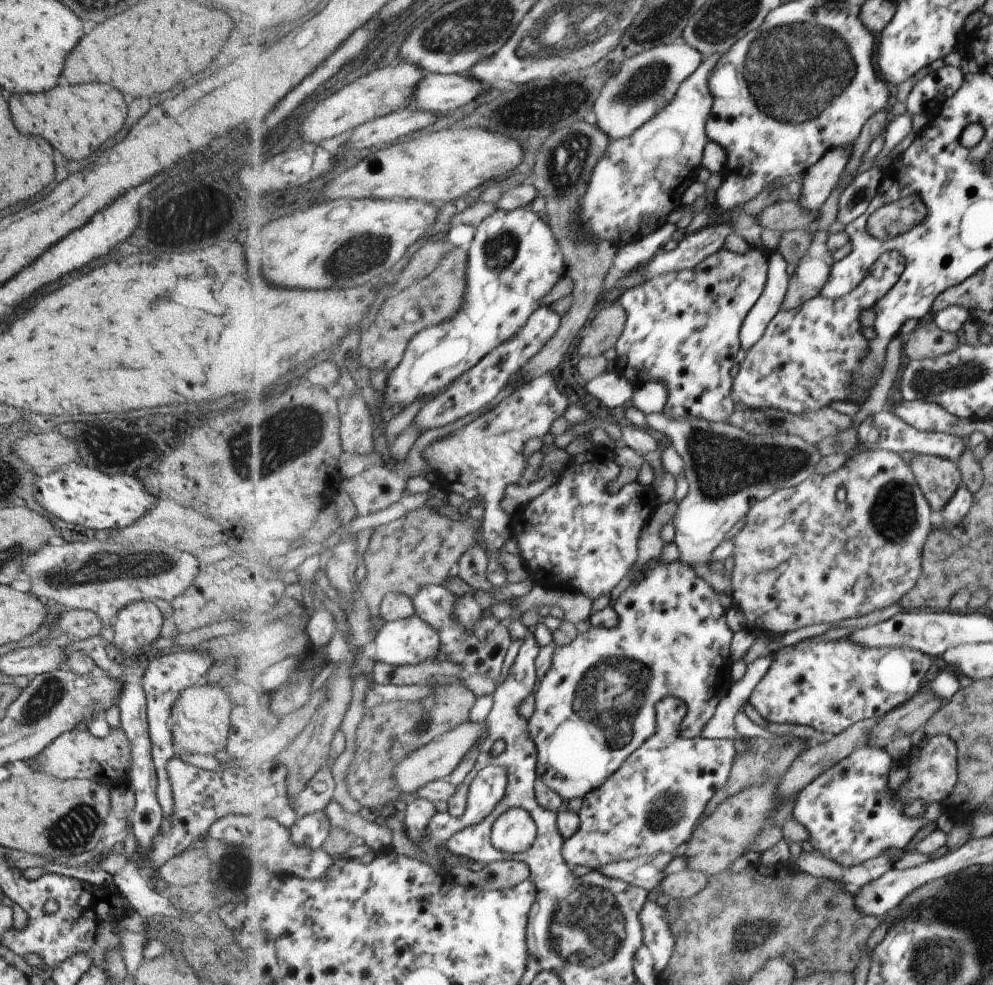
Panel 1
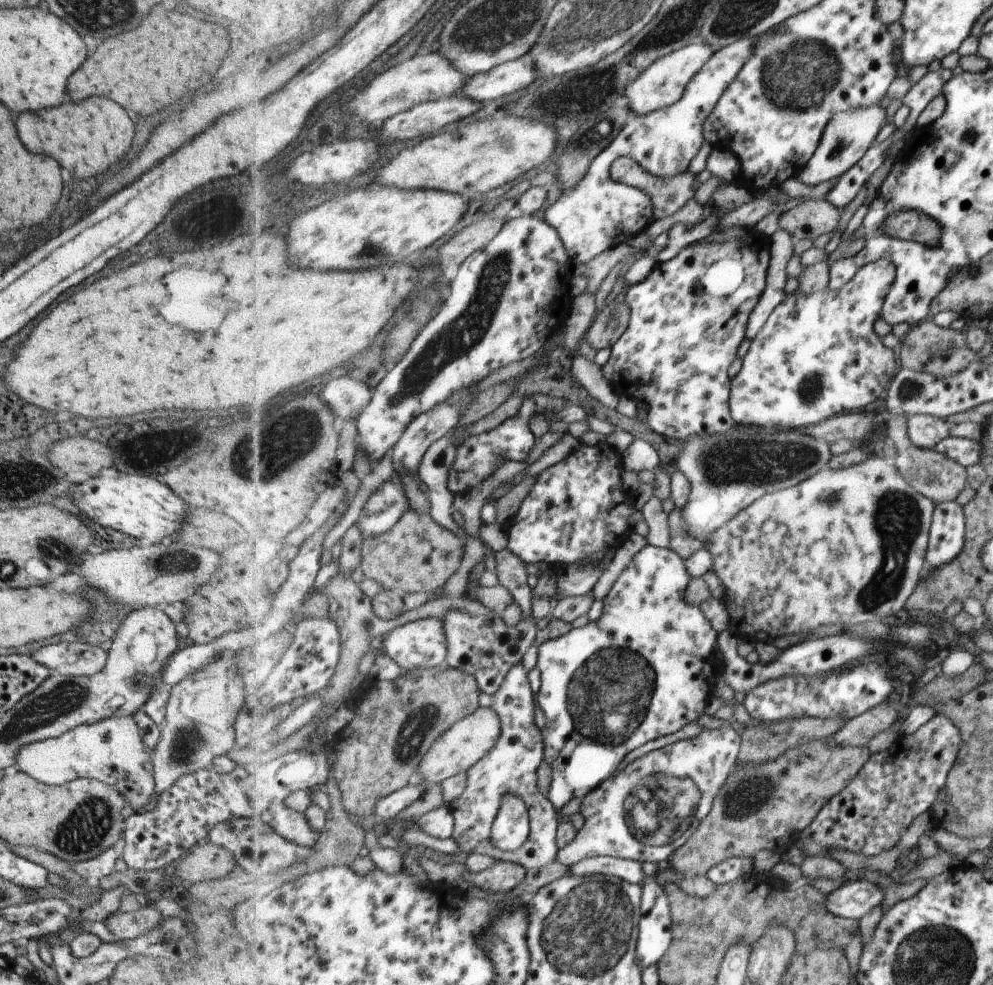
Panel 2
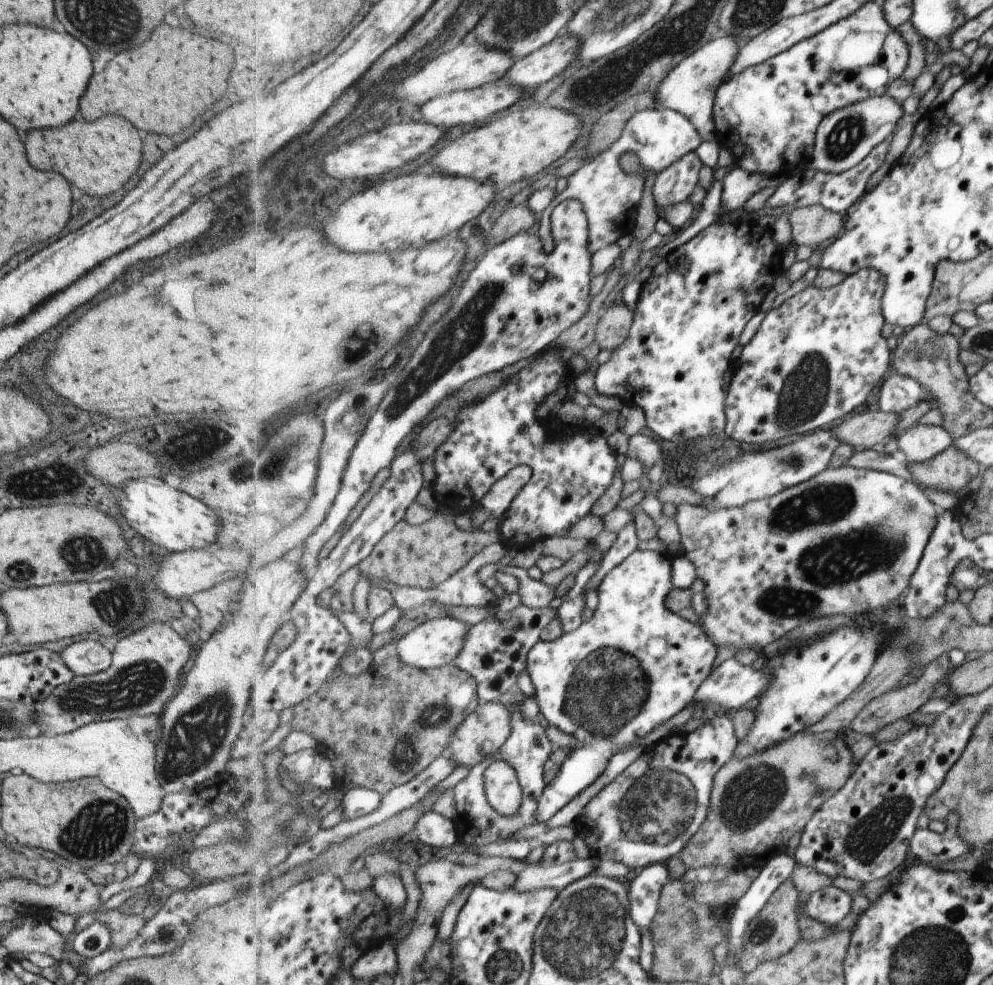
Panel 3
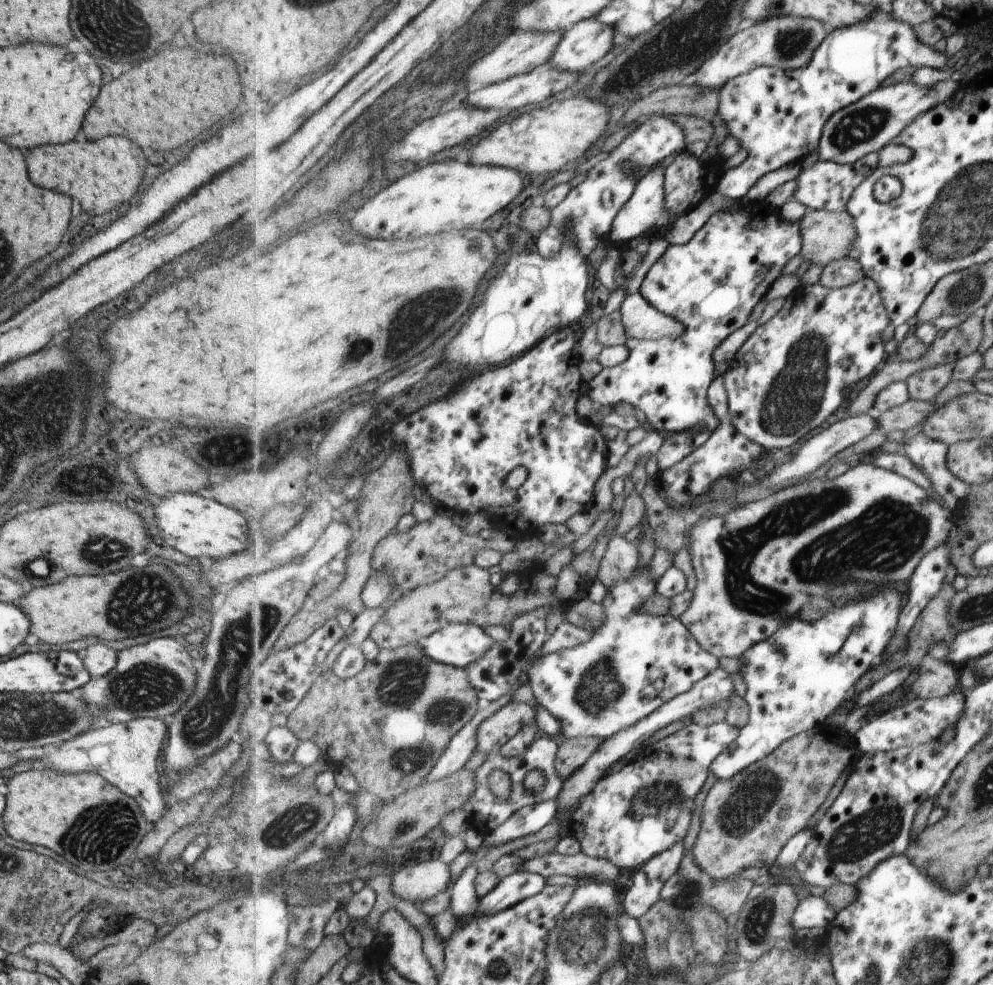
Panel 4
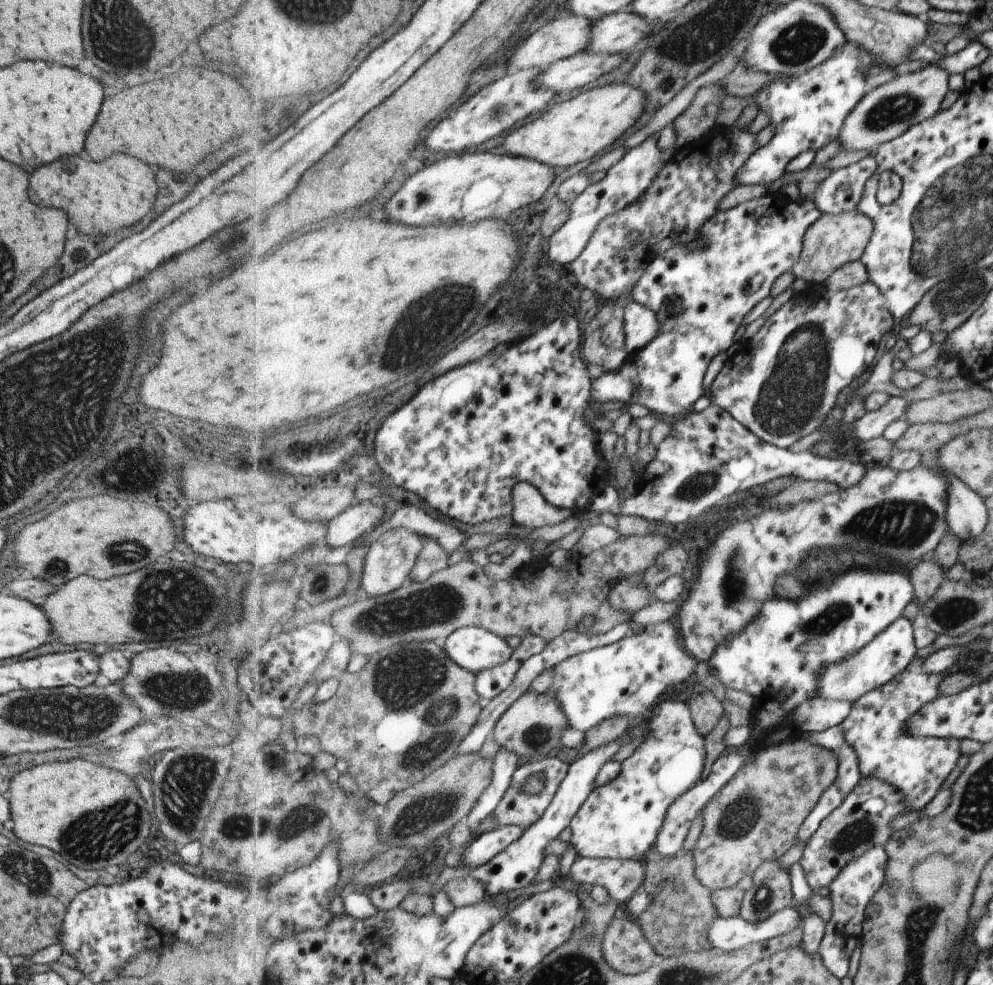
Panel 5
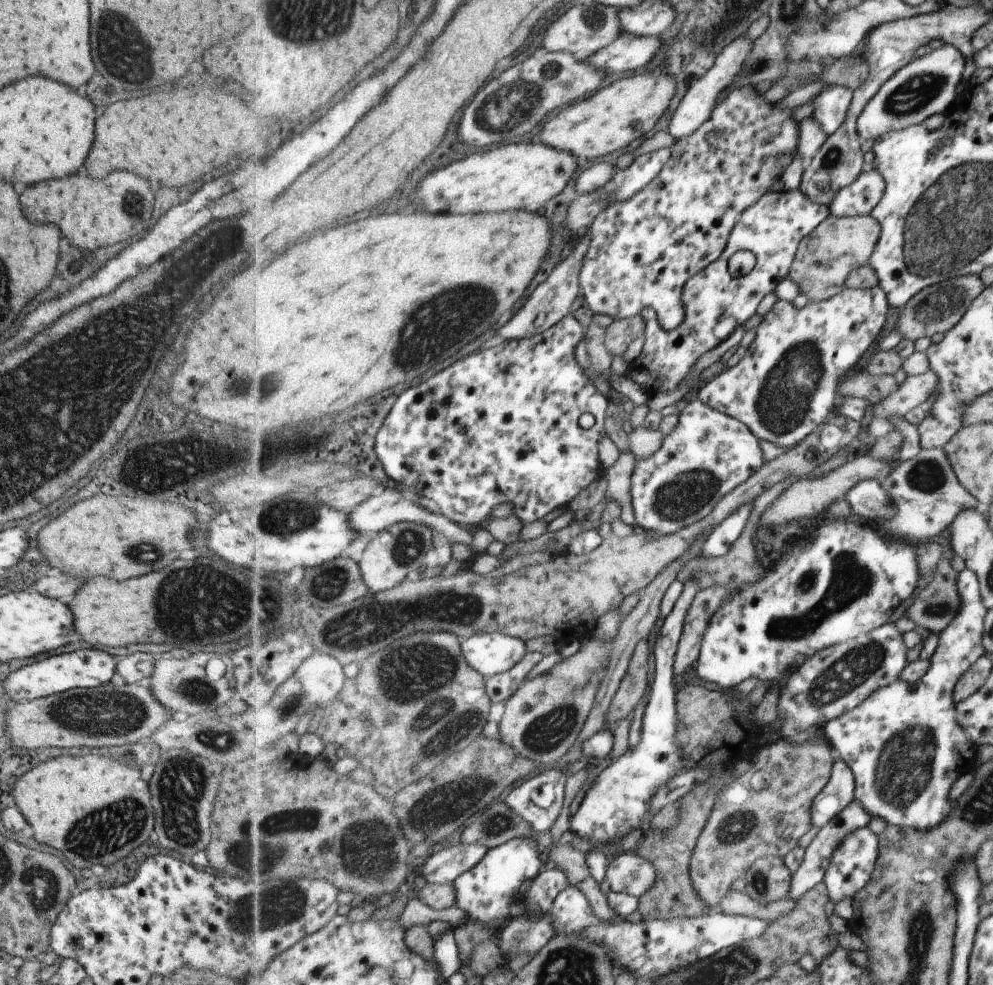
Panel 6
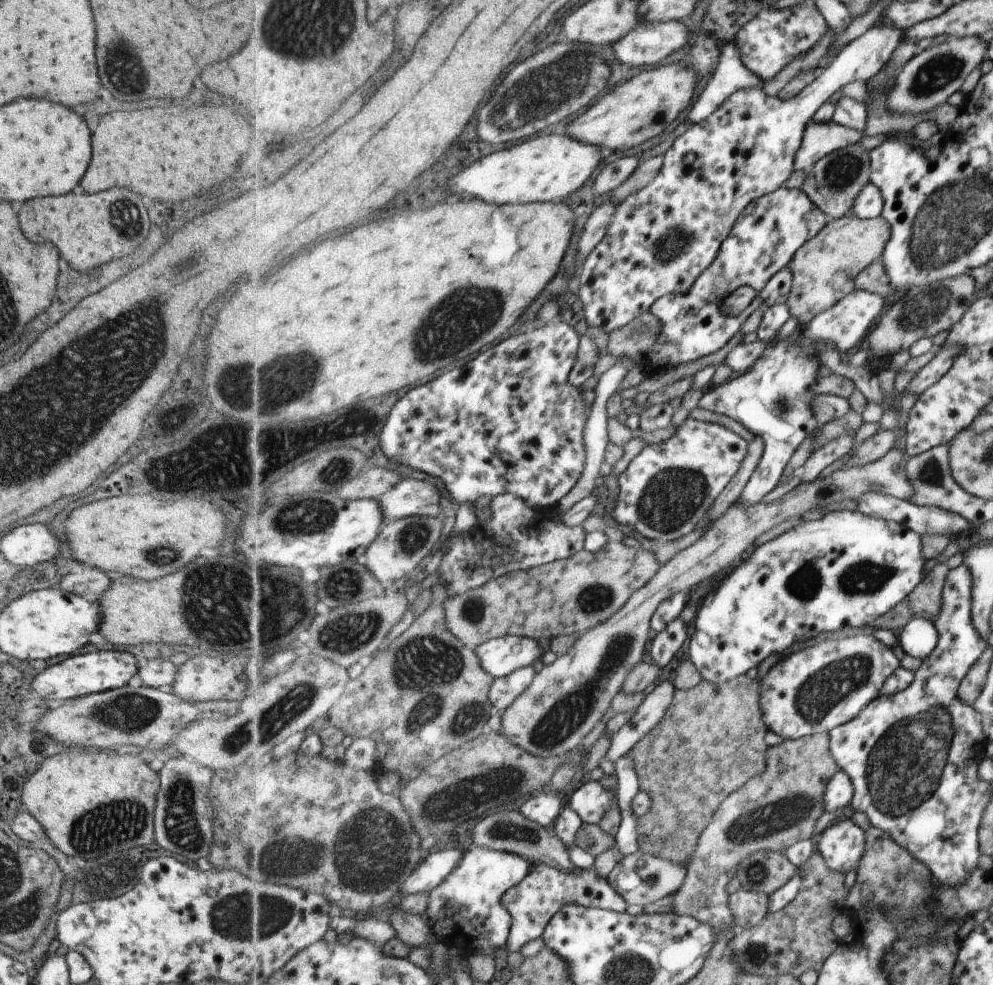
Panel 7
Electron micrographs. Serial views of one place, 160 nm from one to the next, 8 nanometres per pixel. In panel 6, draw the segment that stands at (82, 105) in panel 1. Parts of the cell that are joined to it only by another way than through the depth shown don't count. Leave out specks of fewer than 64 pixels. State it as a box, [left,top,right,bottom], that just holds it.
[19,172,153,253]

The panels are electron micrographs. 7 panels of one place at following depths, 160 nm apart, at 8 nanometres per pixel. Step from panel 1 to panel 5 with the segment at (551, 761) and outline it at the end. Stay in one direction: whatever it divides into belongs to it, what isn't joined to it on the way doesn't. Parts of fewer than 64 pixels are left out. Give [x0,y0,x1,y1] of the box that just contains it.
[462,621,699,869]

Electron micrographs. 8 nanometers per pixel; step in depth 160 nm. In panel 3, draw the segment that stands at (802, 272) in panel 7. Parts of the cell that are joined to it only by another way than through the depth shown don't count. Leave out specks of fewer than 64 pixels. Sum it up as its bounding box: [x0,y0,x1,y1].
[789,204,846,247]

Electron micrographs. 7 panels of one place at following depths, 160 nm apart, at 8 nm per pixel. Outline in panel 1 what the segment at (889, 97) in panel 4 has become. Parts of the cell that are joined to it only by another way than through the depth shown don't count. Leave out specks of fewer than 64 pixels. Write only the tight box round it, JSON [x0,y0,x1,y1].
[799,147,853,211]

